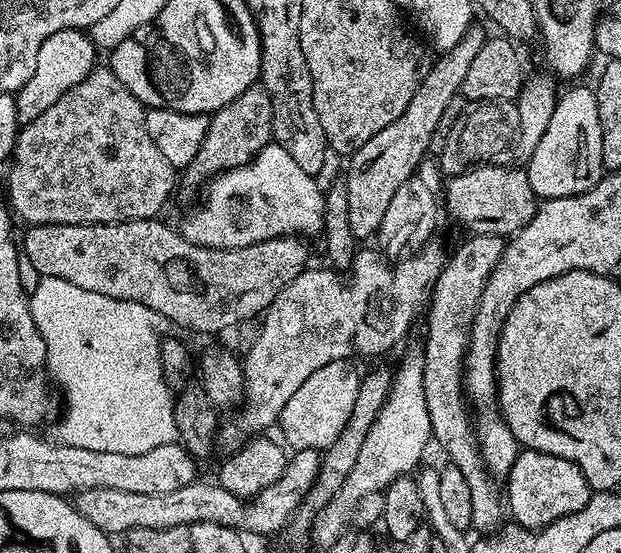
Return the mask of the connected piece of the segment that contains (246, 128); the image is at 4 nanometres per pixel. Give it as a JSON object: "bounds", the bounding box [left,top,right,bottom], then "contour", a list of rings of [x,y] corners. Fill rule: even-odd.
{"bounds":[184,83,273,189],"contour":[[[260,83],[248,87],[248,91],[232,99],[232,103],[215,111],[208,123],[208,135],[204,135],[204,143],[200,143],[200,151],[196,151],[196,159],[192,159],[192,163],[184,170],[187,187],[194,189],[197,185],[205,186],[219,173],[226,173],[229,169],[247,165],[265,145],[271,144],[273,124],[270,96]]]}

